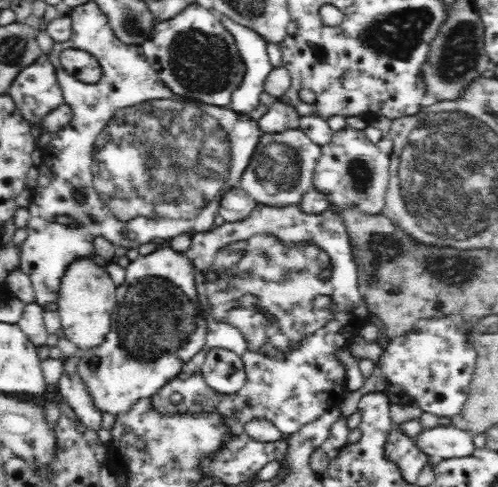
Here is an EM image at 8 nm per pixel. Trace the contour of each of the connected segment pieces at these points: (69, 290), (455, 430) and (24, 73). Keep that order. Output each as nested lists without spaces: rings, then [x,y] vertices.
[[[92,259],[76,261],[66,270],[58,290],[58,315],[61,330],[78,348],[78,352],[92,350],[100,346],[112,328],[114,310],[117,308],[117,289],[108,271]]]
[[[437,425],[422,429],[414,438],[417,446],[436,461],[447,458],[464,458],[477,450],[472,439],[473,433],[462,425]]]
[[[41,52],[34,62],[23,67],[12,81],[8,94],[28,124],[41,129],[46,116],[64,103],[49,54]]]

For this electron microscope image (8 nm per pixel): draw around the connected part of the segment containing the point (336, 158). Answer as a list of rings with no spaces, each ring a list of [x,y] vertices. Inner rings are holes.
[[[346,126],[333,132],[332,140],[321,146],[313,188],[326,197],[325,201],[334,212],[354,208],[373,217],[383,212],[389,185],[389,164],[389,155],[380,151],[363,130]]]

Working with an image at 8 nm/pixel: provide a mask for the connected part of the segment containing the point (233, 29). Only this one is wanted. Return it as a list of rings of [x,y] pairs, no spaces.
[[[218,14],[221,23],[233,34],[236,46],[242,55],[246,72],[240,86],[232,92],[229,107],[242,112],[246,117],[254,108],[260,106],[260,94],[264,92],[267,76],[275,67],[268,54],[268,41],[258,32],[238,24],[224,14]]]

